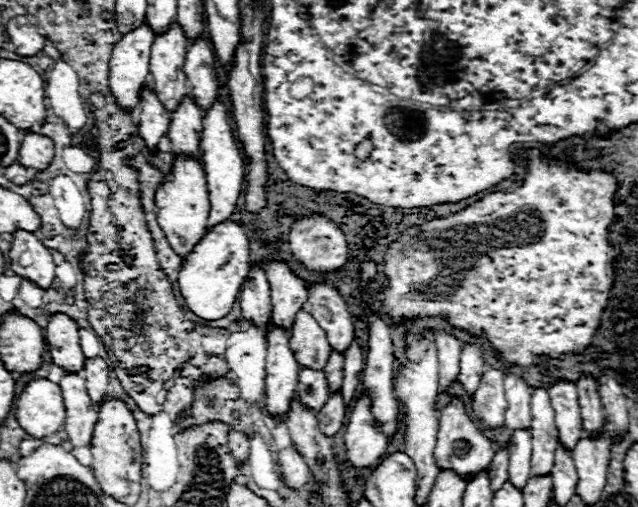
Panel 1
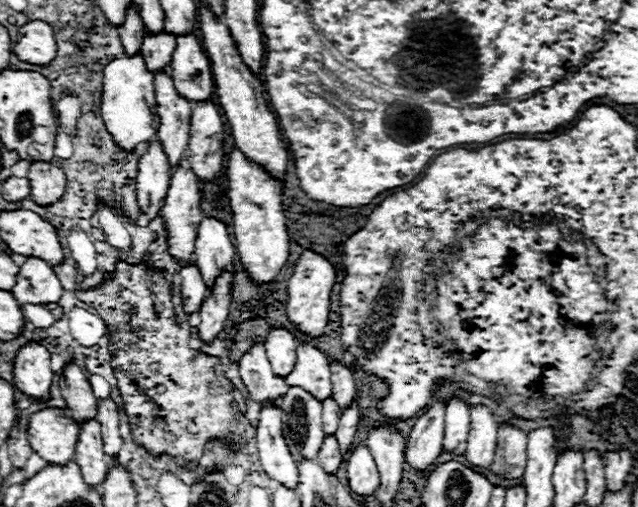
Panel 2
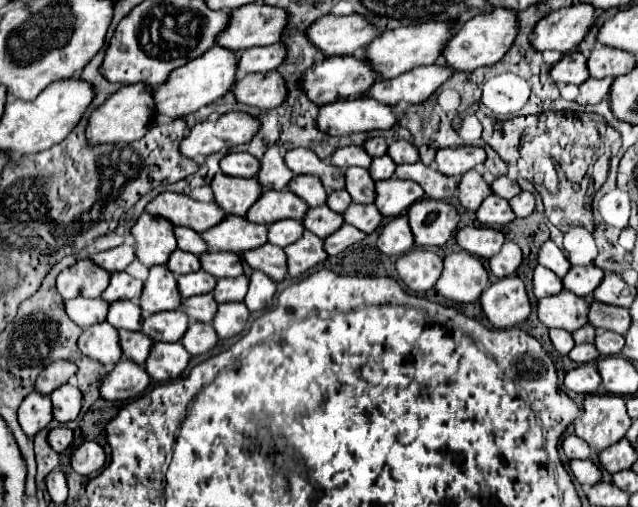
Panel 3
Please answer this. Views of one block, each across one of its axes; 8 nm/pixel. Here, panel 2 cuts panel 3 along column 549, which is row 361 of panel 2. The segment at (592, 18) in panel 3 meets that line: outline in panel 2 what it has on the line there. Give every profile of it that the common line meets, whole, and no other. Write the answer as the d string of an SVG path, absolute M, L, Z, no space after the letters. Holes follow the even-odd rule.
M36 342L24 346L14 362L14 386L34 400L48 400L54 372L50 370L50 352Z

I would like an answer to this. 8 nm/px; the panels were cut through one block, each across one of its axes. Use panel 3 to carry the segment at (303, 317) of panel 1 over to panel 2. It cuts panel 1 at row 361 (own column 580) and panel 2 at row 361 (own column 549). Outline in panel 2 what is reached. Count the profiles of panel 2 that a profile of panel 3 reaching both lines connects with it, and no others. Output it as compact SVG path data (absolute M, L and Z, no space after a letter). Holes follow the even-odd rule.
M300 344L296 350L296 366L292 374L288 374L288 386L300 386L308 390L316 400L324 402L332 396L332 380L330 380L330 364L328 358L310 344Z

